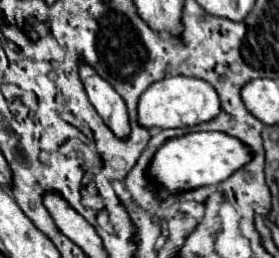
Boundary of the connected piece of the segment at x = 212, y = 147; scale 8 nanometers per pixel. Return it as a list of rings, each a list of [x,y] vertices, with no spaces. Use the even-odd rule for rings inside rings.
[[[186,133],[182,137],[168,139],[154,155],[148,175],[158,181],[166,191],[190,191],[204,185],[220,185],[230,175],[252,159],[252,149],[240,139],[226,133]]]

